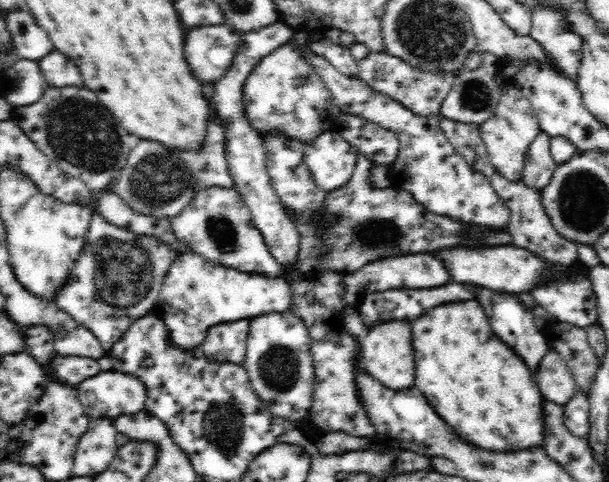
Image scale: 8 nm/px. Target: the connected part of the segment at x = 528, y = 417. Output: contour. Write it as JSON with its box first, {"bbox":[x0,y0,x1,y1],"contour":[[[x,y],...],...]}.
{"bbox":[411,301,546,452],"contour":[[[465,301],[457,307],[457,303],[447,303],[447,305],[441,305],[441,307],[435,307],[431,309],[427,315],[421,315],[419,319],[415,319],[411,323],[411,329],[413,329],[413,349],[415,349],[415,367],[417,367],[417,377],[415,379],[414,386],[421,391],[423,395],[427,397],[427,401],[431,403],[431,407],[435,409],[437,415],[441,415],[445,419],[447,425],[451,425],[451,429],[455,430],[455,434],[475,446],[475,448],[481,448],[489,450],[491,452],[519,452],[521,450],[533,450],[535,448],[544,447],[544,439],[546,437],[546,419],[544,416],[544,397],[539,389],[538,383],[535,382],[535,372],[531,372],[531,369],[527,367],[526,363],[523,363],[523,358],[519,357],[513,349],[509,349],[495,333],[493,329],[489,327],[489,321],[487,321],[487,315],[483,313],[481,305],[477,301]]]}

